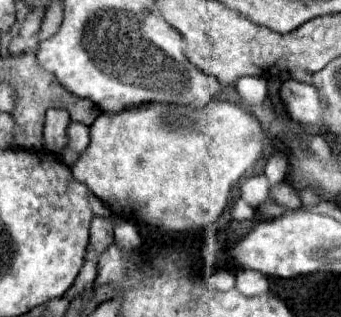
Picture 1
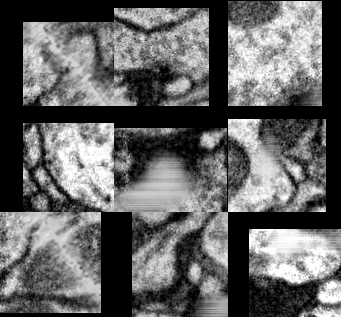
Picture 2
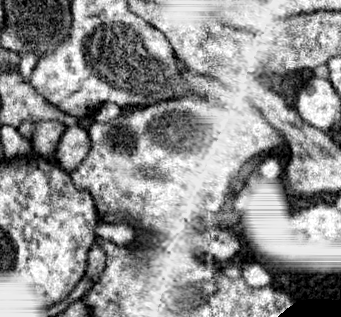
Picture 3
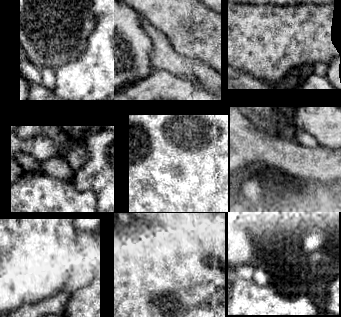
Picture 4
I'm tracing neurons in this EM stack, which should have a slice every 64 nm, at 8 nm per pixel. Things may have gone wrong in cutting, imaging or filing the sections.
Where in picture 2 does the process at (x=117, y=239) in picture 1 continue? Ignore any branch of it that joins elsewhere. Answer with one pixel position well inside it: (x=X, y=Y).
(x=209, y=139)

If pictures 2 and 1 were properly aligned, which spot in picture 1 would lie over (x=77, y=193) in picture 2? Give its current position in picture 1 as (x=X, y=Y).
(x=53, y=290)

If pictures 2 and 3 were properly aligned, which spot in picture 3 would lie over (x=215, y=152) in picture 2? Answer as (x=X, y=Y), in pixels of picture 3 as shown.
(x=117, y=253)

